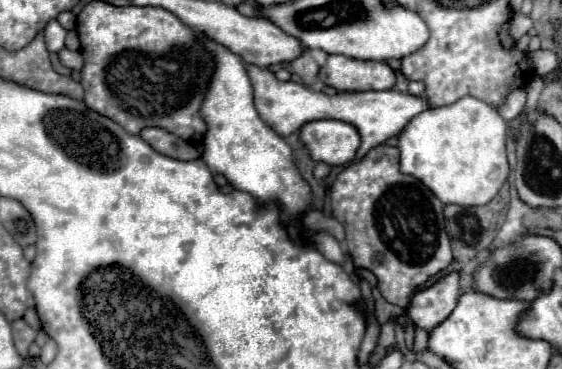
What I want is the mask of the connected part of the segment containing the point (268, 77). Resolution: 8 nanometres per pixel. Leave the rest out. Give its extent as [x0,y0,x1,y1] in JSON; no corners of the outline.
[247,66,429,160]

